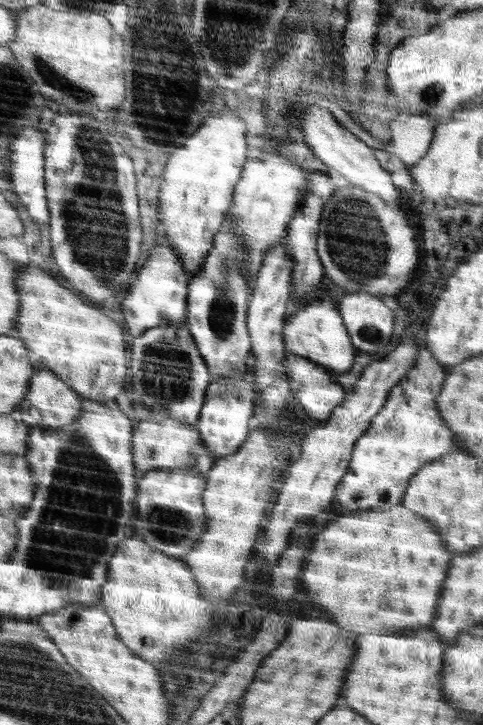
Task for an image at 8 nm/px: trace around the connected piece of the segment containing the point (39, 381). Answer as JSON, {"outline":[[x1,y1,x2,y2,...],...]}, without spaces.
{"outline":[[38,371,38,376,33,376,26,400,20,404,20,420,31,428,61,430,62,427,76,423,84,411,82,396,70,385,66,384,57,374,51,371]]}

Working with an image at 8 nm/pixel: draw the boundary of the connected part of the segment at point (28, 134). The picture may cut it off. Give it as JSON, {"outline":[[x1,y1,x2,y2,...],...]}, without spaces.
{"outline":[[34,126,18,132,12,144,14,190,24,209,38,225,48,226,48,204,44,196,44,138]]}

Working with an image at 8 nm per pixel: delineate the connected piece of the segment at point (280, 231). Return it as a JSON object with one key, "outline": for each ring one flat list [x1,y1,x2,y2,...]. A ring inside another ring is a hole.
{"outline":[[278,154,265,159,249,159,243,168,240,182,236,184,229,220,233,222,233,230,241,234,249,248,246,264,250,278,254,279,261,270,260,264,265,254,282,240,288,223,300,212,302,201,309,194,310,170,301,168]]}

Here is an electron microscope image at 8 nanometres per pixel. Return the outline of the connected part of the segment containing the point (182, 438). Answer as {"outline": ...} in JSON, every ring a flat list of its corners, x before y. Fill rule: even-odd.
{"outline":[[172,418,150,422,142,420,138,424,136,434,134,434,134,461,137,472,146,474,153,470,184,468,202,472,206,476,207,472,213,468,216,456,206,449,204,439,202,439,200,429,192,424,184,424,182,421,176,422],[138,438,138,440,136,440]]}

